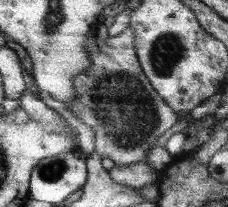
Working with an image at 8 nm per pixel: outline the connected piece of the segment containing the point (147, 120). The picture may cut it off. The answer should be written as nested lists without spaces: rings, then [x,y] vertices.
[[[128,25],[124,33],[112,39],[108,37],[106,41],[92,39],[88,49],[94,59],[92,67],[76,77],[76,101],[66,105],[66,109],[94,131],[94,151],[100,153],[100,157],[112,159],[118,167],[146,163],[148,153],[156,147],[158,139],[180,121],[180,115],[160,97],[152,81],[148,81],[136,51],[134,27]]]

